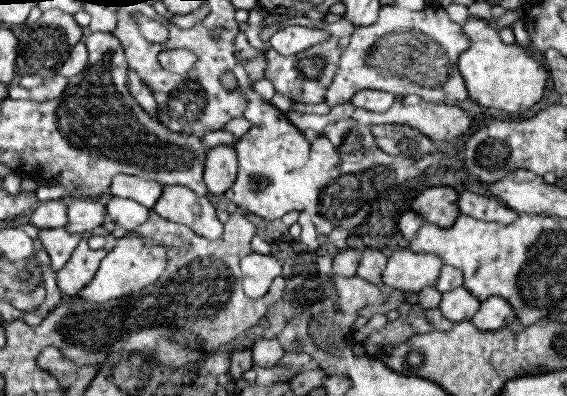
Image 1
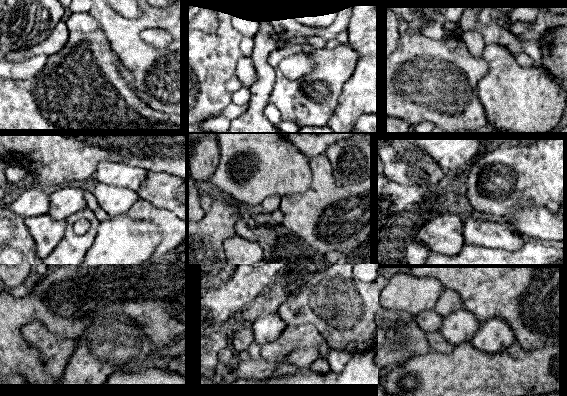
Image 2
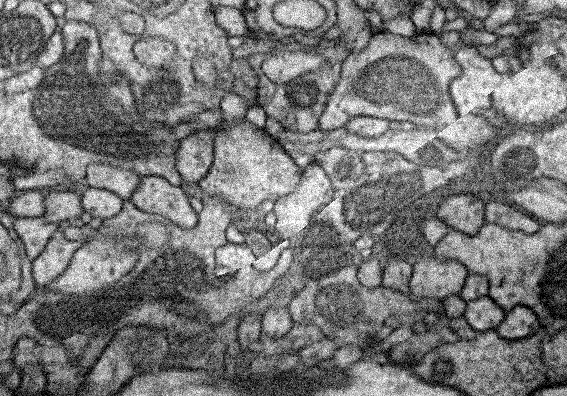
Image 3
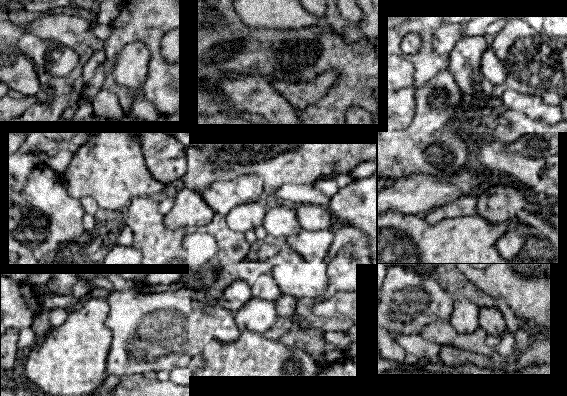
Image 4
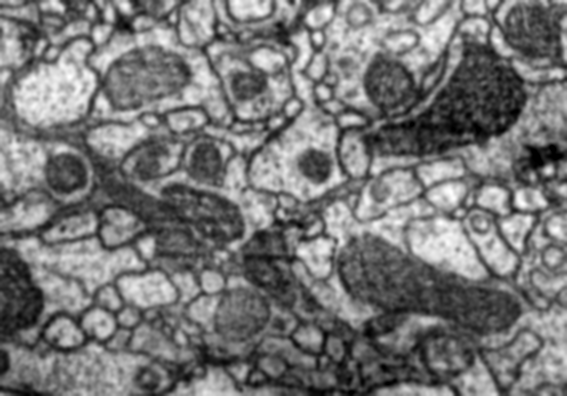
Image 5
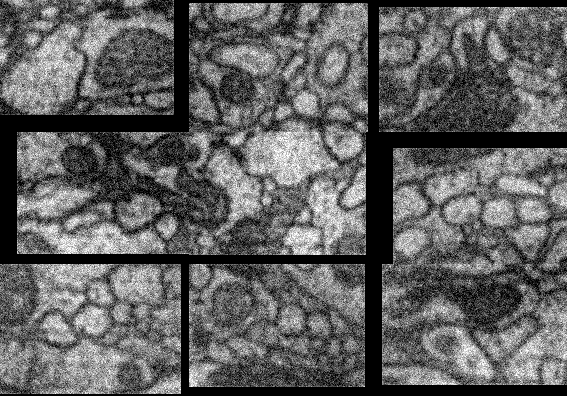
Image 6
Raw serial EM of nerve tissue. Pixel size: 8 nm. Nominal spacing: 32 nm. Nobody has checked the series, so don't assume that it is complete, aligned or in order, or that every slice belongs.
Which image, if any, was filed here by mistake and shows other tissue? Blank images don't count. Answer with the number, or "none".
none

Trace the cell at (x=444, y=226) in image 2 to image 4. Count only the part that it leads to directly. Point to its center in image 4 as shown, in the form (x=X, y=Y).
(x=498, y=204)

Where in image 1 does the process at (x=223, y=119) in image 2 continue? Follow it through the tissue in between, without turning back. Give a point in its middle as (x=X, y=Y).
(x=220, y=137)

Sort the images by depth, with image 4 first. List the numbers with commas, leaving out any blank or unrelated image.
4, 6, 3, 1, 5, 2

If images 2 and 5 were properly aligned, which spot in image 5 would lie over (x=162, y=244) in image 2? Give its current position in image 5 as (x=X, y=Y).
(x=400, y=241)

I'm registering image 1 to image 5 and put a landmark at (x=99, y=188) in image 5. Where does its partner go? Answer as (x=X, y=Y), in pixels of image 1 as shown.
(x=458, y=170)

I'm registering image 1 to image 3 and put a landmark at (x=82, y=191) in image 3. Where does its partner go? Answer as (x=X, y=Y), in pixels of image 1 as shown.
(x=108, y=200)

